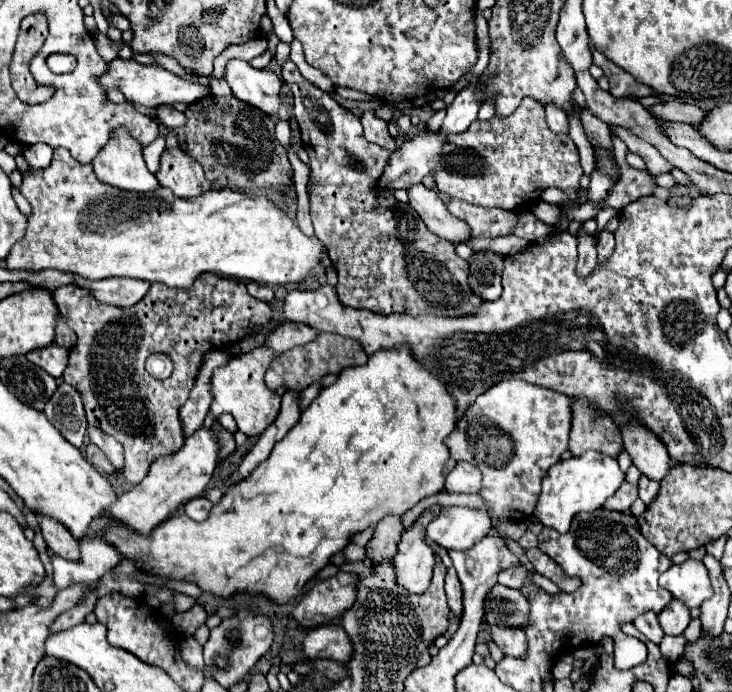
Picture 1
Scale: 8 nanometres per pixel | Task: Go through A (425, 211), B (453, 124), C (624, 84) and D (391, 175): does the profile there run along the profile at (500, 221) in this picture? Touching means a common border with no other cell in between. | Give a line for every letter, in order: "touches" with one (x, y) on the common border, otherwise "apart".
A: touches (459, 219)
B: apart
C: apart
D: touches (480, 205)

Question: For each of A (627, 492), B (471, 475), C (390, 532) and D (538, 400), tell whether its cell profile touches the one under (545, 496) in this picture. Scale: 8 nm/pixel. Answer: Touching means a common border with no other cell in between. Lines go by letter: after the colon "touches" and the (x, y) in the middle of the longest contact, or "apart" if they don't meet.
A: touches (613, 494)
B: apart
C: apart
D: touches (540, 485)

